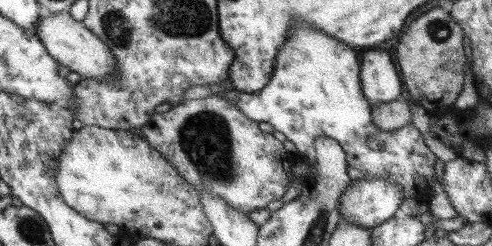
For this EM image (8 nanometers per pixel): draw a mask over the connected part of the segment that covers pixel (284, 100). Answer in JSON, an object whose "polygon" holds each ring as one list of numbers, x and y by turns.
{"polygon":[[295,21,293,29,291,29,291,35,289,35,289,37,285,39,285,43,281,45,281,51,277,51,277,64,274,67,272,78,265,88,263,88,263,90,260,90,257,93,241,93,238,90,229,88,215,93,223,95,227,104,235,103,237,108,241,110,241,113,245,114,245,116,249,117,251,120,254,120,256,123,269,122,269,124,274,127,274,130,282,132,286,136,287,140,290,140,293,142,293,144,295,144,296,154,299,154,299,158,303,159,308,164,313,163,316,155,316,150,314,148,315,139,317,137,329,137,341,144,343,149,345,149,345,154,347,154,348,160,347,165,349,165,349,170,347,173,349,173,349,176,353,182,377,178,389,179,389,181,393,181,393,183,401,185,401,189,403,189,403,197,406,199,416,198,422,203,428,203,430,198,434,195,434,190,431,187,433,184,433,174,435,170,433,165,435,164,436,156,425,144,421,132,413,124,403,126,399,128,399,130,394,130,391,132,382,131,379,129,379,127,375,126,375,123,372,120,370,102,367,100,367,98,365,98,365,95,362,91,362,85,360,82,360,63,359,58,357,57,357,50,337,40,337,38,325,34,325,31,315,29,315,26,311,27,307,21]]}

